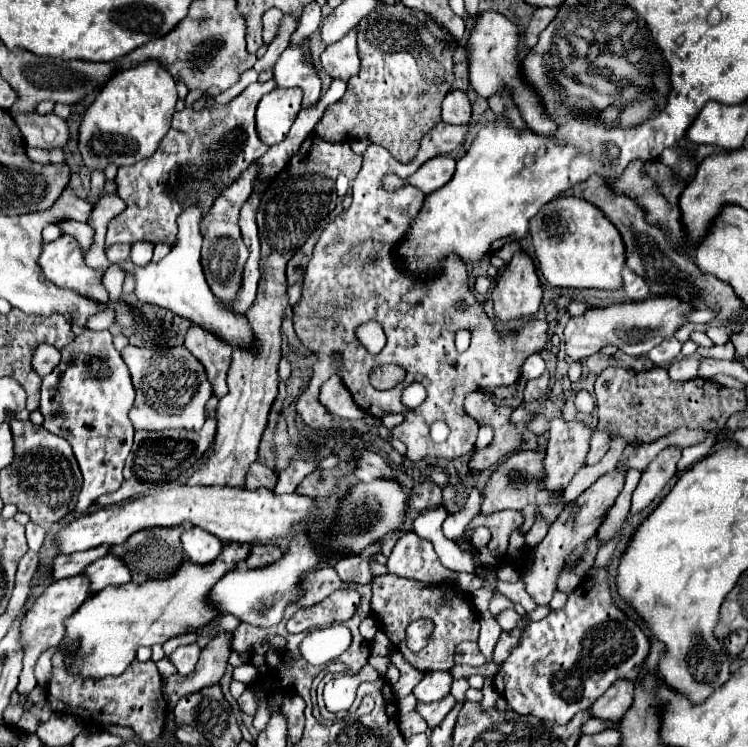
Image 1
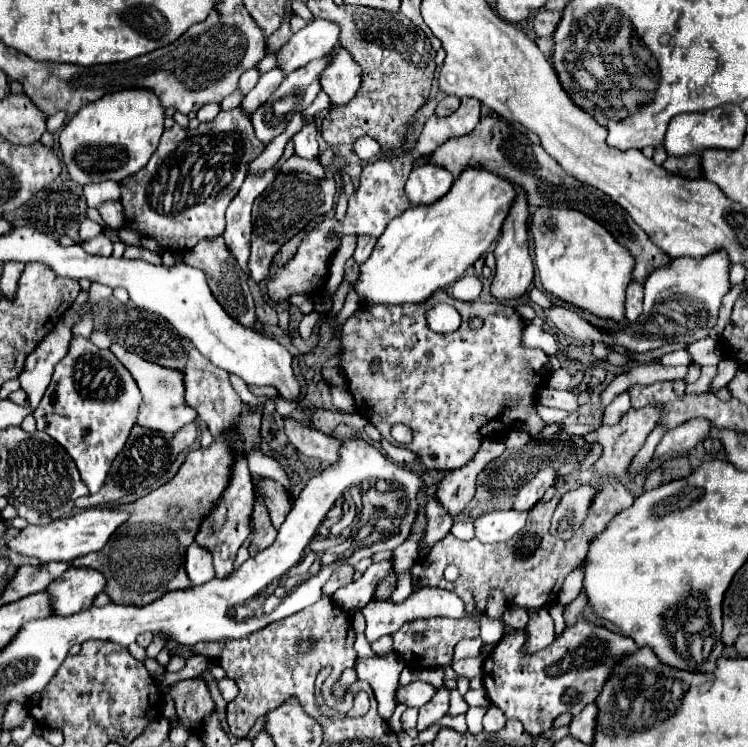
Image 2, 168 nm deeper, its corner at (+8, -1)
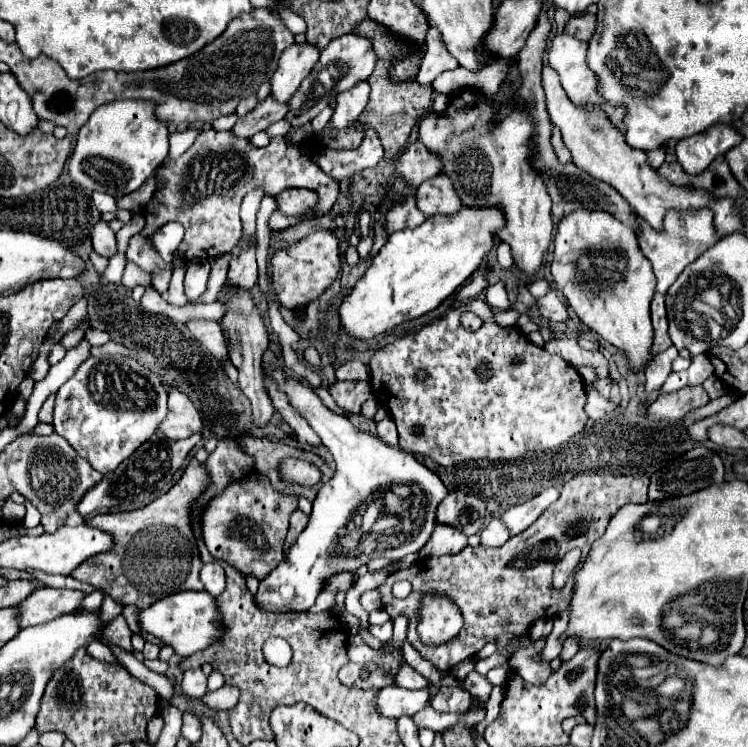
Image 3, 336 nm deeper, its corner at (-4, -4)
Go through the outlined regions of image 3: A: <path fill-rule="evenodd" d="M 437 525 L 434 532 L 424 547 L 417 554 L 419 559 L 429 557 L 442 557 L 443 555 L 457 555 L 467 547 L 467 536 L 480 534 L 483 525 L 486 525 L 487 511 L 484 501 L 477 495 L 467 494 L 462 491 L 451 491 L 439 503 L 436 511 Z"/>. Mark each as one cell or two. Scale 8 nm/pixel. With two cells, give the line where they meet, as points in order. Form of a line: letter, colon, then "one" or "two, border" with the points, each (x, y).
A: two, border (437, 524), (443, 523), (467, 535)

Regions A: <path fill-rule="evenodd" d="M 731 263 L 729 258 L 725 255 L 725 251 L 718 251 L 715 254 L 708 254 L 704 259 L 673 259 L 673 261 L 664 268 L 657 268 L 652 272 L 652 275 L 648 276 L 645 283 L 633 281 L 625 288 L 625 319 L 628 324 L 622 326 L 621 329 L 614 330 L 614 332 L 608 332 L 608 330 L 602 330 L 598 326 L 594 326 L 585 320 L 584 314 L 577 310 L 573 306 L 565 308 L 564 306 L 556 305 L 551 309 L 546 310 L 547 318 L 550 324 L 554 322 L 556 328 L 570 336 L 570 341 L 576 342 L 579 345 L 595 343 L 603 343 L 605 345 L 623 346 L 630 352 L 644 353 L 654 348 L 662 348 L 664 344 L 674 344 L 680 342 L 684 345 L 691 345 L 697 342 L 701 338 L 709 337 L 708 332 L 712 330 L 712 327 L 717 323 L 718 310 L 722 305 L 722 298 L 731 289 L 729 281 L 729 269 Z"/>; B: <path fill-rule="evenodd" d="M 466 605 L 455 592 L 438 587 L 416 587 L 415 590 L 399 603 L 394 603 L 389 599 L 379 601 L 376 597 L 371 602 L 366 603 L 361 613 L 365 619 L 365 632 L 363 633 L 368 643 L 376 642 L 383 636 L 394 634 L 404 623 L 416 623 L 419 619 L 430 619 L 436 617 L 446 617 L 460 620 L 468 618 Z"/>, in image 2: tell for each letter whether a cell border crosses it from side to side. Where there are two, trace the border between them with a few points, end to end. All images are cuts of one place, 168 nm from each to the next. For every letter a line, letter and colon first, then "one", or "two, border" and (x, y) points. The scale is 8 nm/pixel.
A: two, border (643, 283), (642, 309), (637, 318), (628, 323)
B: one

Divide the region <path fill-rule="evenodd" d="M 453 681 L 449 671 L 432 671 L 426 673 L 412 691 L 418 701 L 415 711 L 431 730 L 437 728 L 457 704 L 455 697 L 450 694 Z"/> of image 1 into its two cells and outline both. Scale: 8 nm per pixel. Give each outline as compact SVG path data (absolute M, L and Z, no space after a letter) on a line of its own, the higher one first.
M432 671L423 676L412 693L420 703L440 701L450 694L453 681L449 671Z
M449 694L446 695L444 699L440 699L440 701L432 703L418 702L415 707L415 711L423 717L425 723L428 724L428 728L432 730L442 723L442 720L446 717L446 715L448 715L448 712L456 706L456 704L457 702L455 697Z

